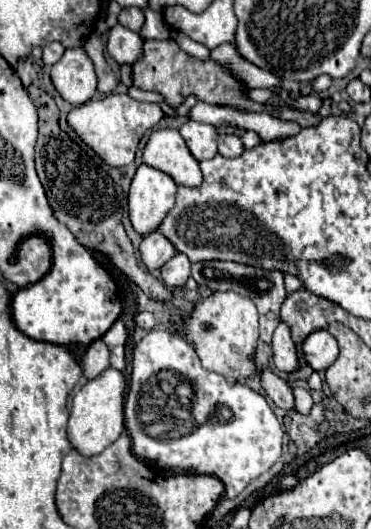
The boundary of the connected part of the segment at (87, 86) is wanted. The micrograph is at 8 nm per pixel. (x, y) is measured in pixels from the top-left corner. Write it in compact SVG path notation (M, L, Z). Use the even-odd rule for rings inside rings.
M83 44L65 49L63 57L51 67L51 81L61 97L71 105L83 105L95 95L95 67Z

